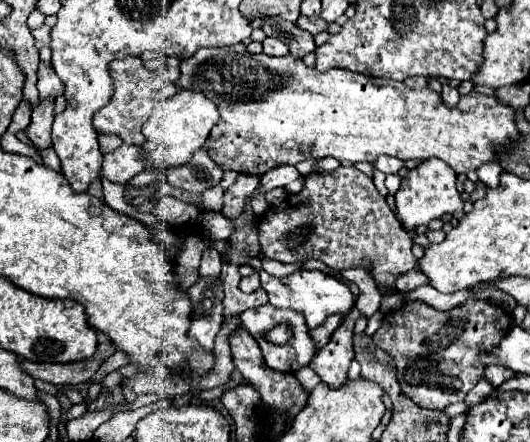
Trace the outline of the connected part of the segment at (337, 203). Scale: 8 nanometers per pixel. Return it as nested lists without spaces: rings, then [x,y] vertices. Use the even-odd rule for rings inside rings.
[[[338,166],[334,172],[326,172],[326,174],[314,174],[314,172],[312,172],[312,174],[306,176],[304,180],[306,180],[306,182],[304,182],[304,190],[302,190],[300,194],[290,194],[282,204],[268,208],[268,210],[260,216],[260,254],[262,254],[264,258],[272,258],[272,260],[278,260],[278,262],[302,262],[302,260],[314,258],[314,260],[324,262],[324,264],[330,266],[332,270],[348,270],[348,268],[362,266],[362,268],[366,268],[368,274],[376,280],[378,290],[380,290],[382,294],[384,294],[386,288],[394,288],[394,282],[396,282],[396,278],[398,278],[400,274],[404,274],[404,272],[416,268],[418,260],[414,258],[414,254],[412,254],[412,250],[410,250],[410,248],[412,248],[412,238],[410,238],[410,234],[404,232],[404,228],[400,226],[400,222],[394,218],[390,206],[388,206],[386,200],[378,194],[374,182],[372,182],[366,174],[362,174],[362,172],[356,170],[354,166]]]

